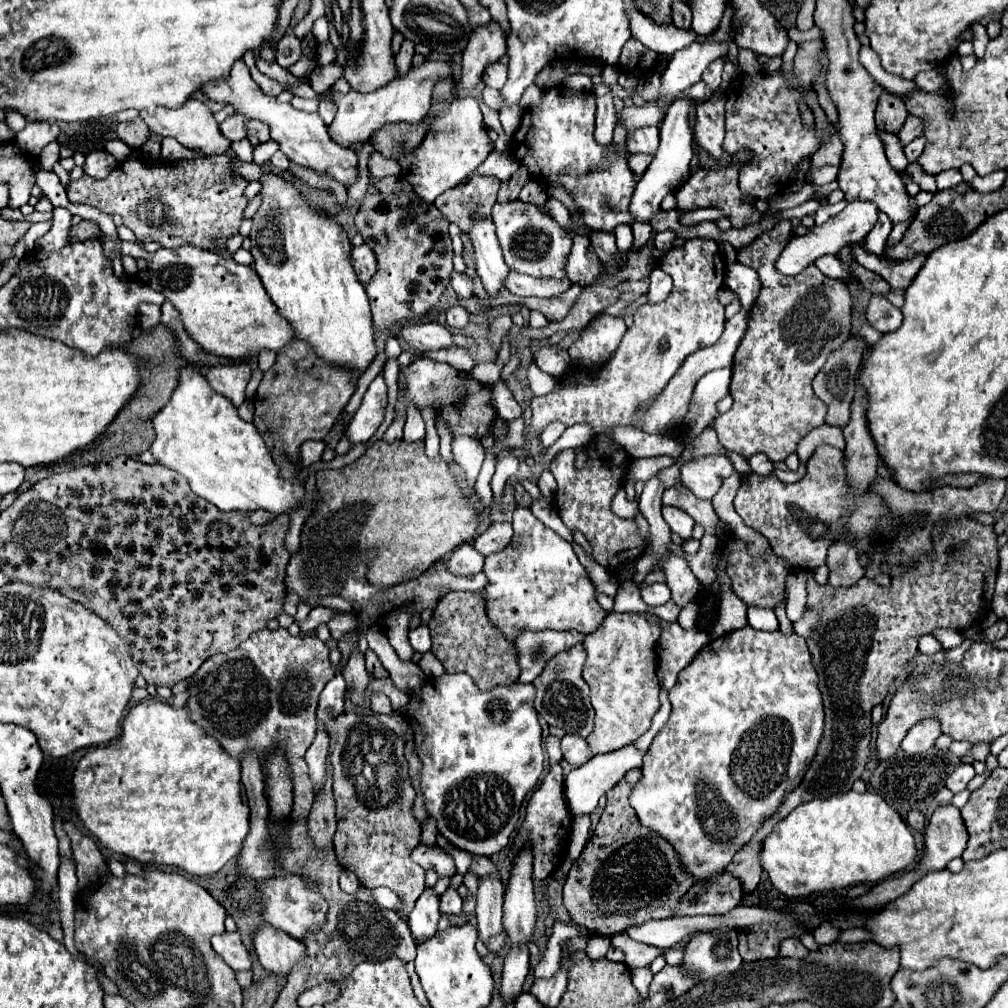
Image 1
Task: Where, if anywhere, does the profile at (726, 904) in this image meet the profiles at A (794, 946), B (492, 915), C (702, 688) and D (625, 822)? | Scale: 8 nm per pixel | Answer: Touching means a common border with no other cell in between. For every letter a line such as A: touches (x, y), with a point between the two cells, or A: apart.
A: apart
B: apart
C: touches (708, 881)
D: touches (681, 898)

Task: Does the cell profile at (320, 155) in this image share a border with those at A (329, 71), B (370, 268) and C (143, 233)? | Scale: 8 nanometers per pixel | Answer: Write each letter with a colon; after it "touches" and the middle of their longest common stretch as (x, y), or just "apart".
A: apart
B: apart
C: apart

